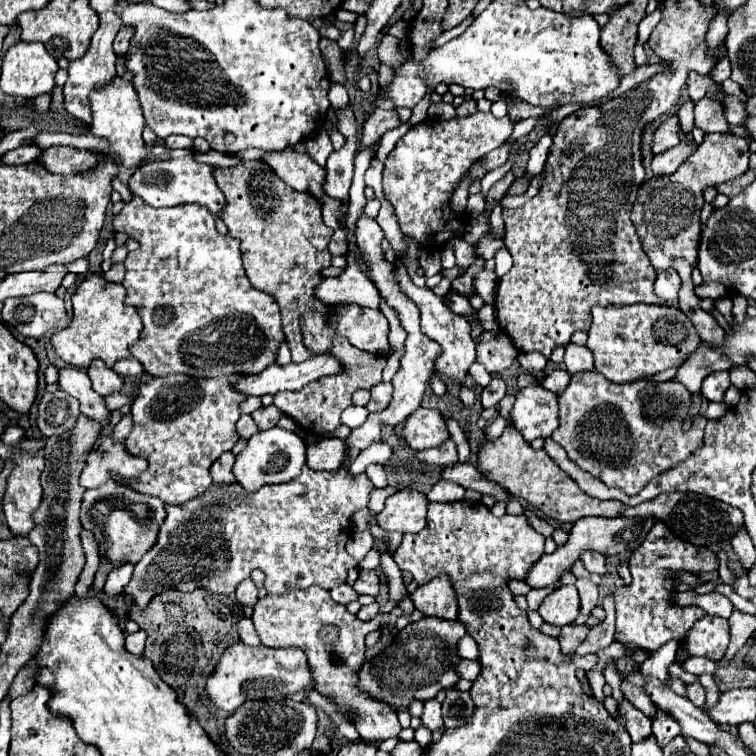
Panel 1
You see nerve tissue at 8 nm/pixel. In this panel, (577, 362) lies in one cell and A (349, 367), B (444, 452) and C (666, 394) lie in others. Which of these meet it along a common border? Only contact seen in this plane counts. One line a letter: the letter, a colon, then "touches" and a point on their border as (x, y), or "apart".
A: apart
B: apart
C: touches (582, 371)

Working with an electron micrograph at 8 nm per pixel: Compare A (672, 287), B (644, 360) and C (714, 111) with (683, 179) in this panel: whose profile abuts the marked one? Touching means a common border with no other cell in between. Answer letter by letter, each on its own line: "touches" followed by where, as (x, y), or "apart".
A: touches (679, 278)
B: touches (689, 320)
C: touches (719, 132)

